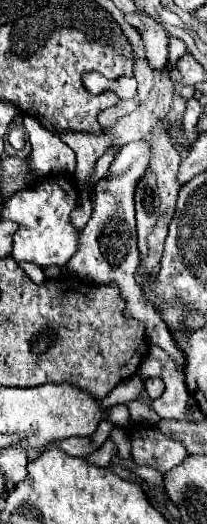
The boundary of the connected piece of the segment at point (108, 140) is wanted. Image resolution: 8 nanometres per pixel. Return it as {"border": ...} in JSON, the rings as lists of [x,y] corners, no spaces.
{"border":[[[76,131],[76,133],[62,133],[60,139],[68,147],[72,147],[72,151],[76,153],[76,159],[78,159],[76,179],[80,183],[88,183],[88,179],[94,171],[96,159],[114,147],[114,137],[110,133],[92,135],[92,133],[78,133]]]}

